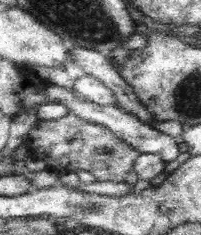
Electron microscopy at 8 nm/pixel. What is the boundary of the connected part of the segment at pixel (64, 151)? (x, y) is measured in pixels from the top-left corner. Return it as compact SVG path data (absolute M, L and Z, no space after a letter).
M71 113L61 119L38 120L29 130L27 138L50 166L61 172L88 170L96 176L97 181L125 182L125 175L133 170L136 156L140 153L106 125L83 120Z

